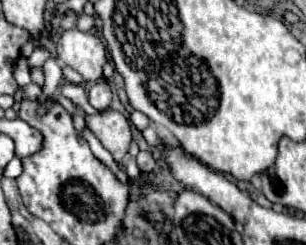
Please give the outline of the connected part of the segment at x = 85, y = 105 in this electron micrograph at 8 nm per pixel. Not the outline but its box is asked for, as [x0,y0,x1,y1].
[62,83,96,113]

